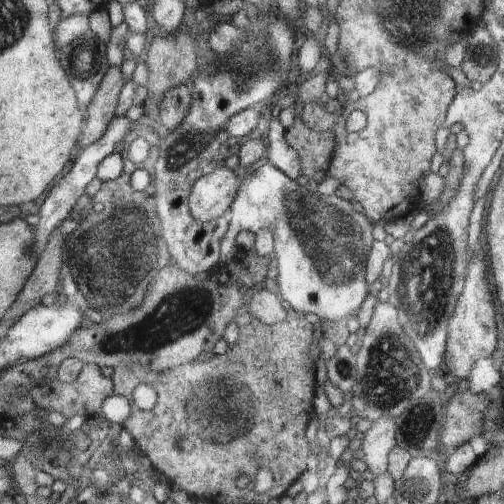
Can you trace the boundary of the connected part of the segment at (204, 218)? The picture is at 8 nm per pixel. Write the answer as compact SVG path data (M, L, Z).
M219 167L192 186L189 212L200 223L218 219L233 205L239 186L239 178L232 170Z

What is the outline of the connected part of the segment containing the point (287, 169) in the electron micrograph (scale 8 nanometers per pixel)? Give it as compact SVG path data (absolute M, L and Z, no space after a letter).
M278 118L268 122L268 136L265 138L268 162L292 181L303 182L298 154L286 143L285 130Z

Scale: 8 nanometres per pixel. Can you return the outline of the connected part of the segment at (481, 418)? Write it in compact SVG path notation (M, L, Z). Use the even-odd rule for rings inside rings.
M469 389L462 392L462 394L456 393L447 403L444 410L446 410L446 422L444 422L444 430L440 432L442 434L442 442L446 446L446 452L448 448L452 446L452 450L460 445L468 443L474 436L482 435L482 430L485 429L485 415L486 410L490 407L489 393L473 393Z

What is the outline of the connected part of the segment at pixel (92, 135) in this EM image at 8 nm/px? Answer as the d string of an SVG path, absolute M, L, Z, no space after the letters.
M110 67L86 108L86 122L82 126L82 138L75 152L75 160L90 144L106 133L115 118L117 99L123 84L124 79L120 68Z

